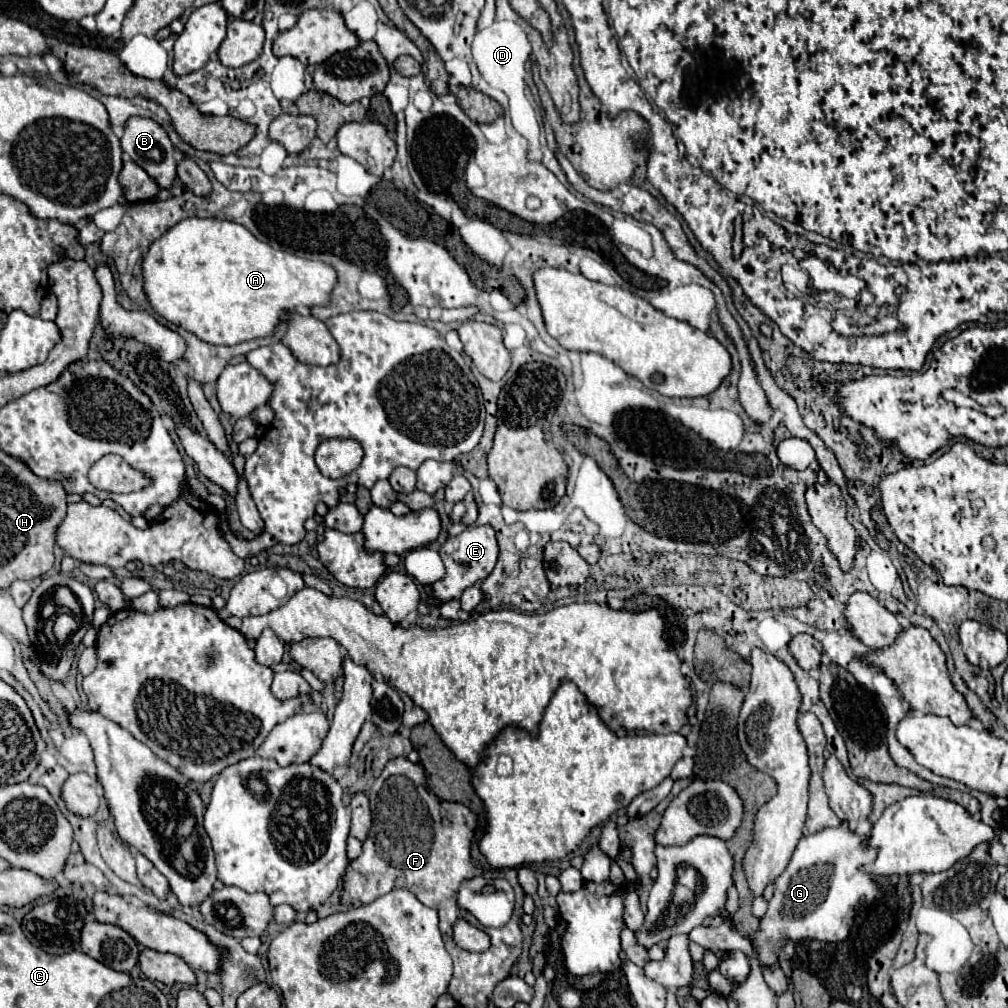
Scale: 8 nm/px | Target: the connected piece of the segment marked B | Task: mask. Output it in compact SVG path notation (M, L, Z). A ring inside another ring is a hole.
M131 116L125 122L121 136L123 152L137 162L161 188L169 188L175 178L175 148L165 128L141 116Z

